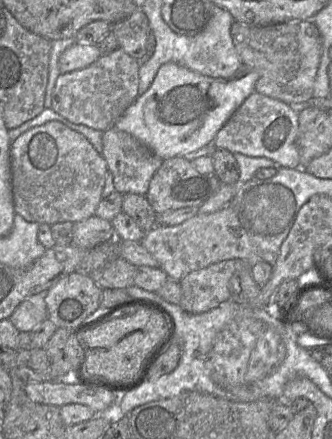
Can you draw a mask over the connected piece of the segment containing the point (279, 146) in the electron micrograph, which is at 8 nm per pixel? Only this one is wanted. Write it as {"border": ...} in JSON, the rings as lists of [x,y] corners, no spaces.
{"border":[[[253,92],[217,132],[213,143],[216,149],[225,149],[233,154],[265,157],[279,167],[300,168],[297,148],[298,117],[298,113],[289,104]]]}

